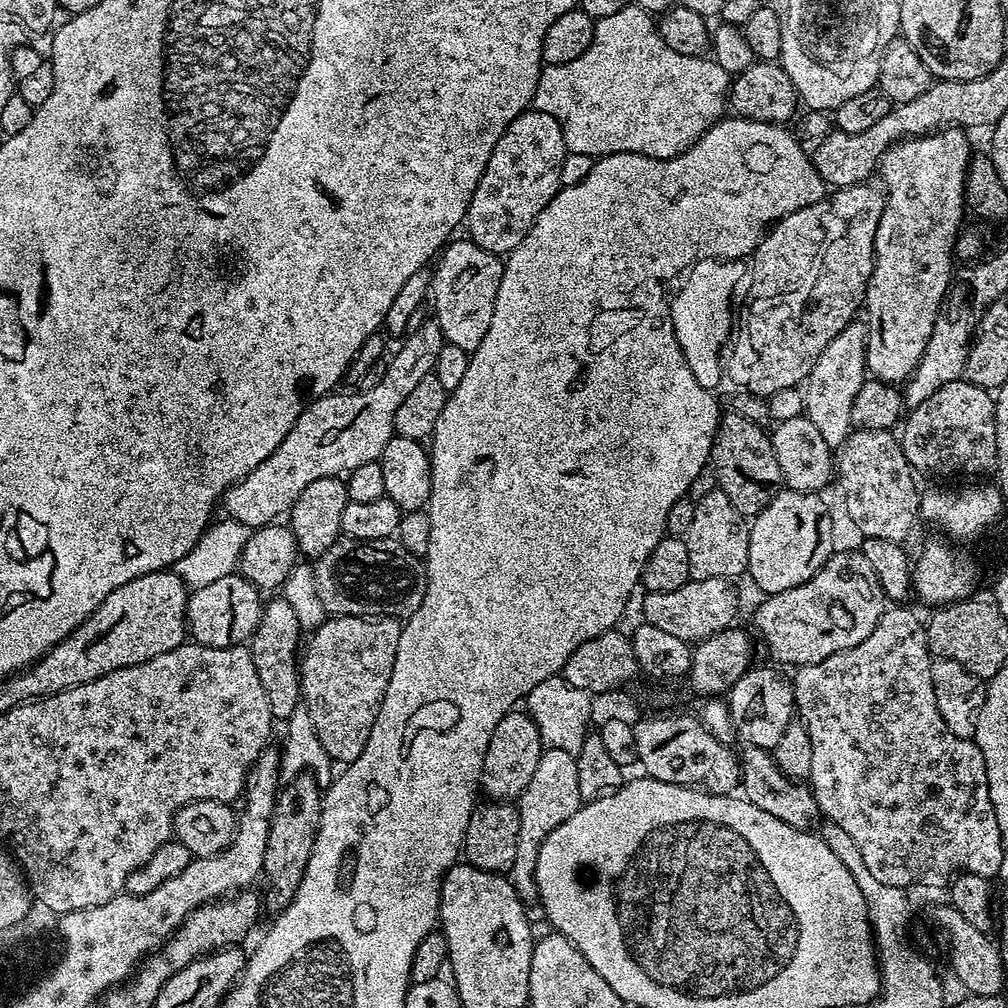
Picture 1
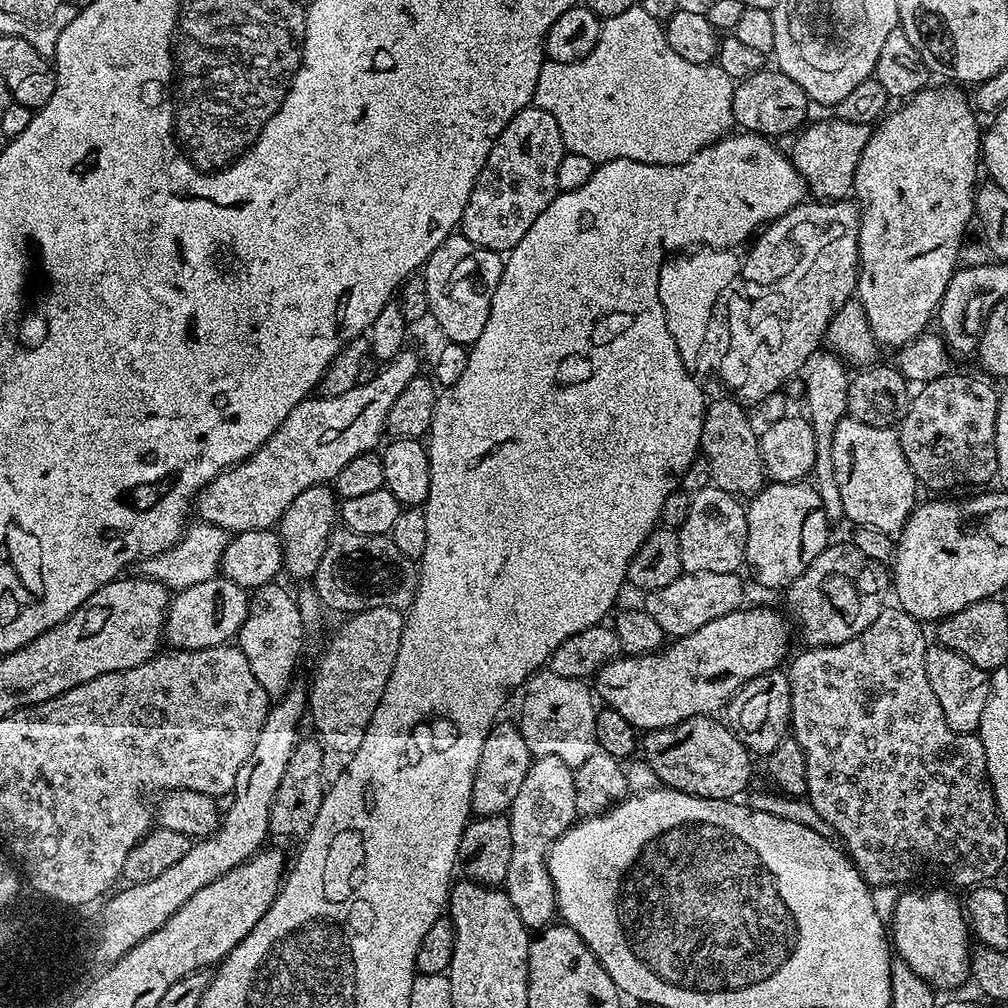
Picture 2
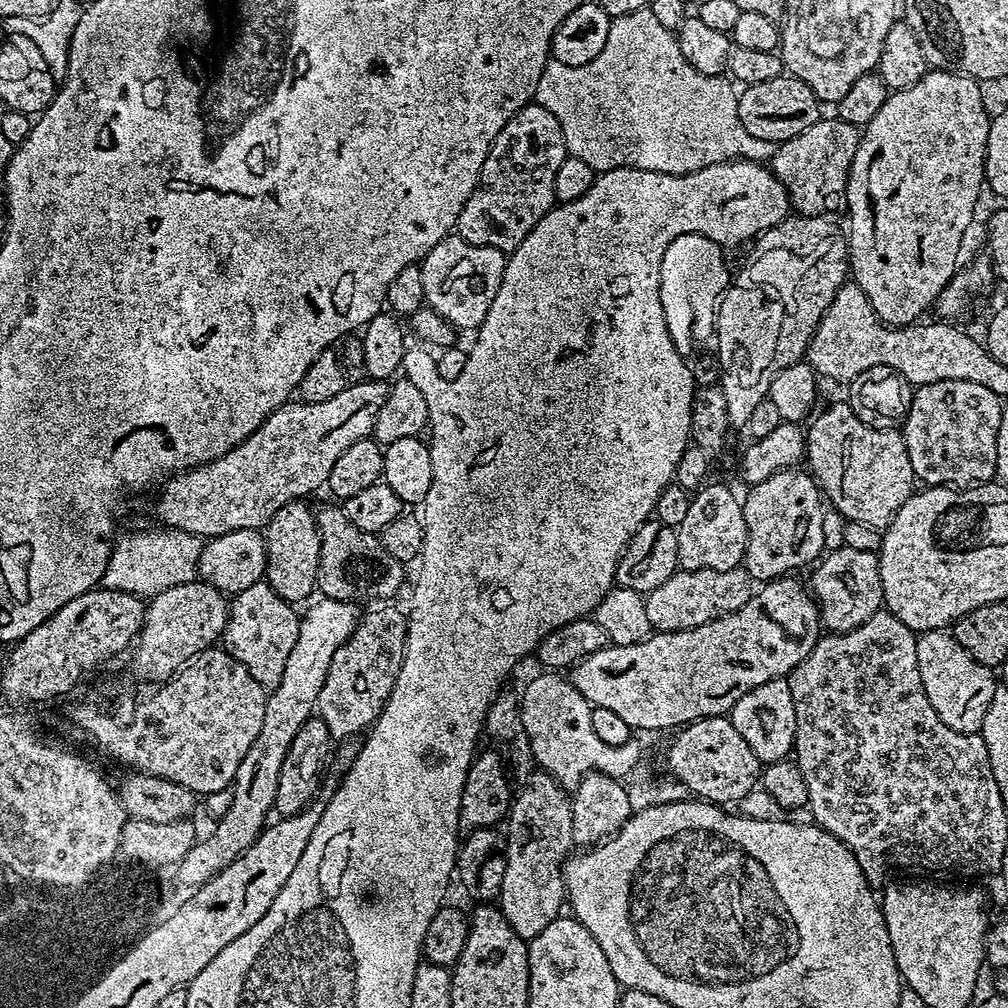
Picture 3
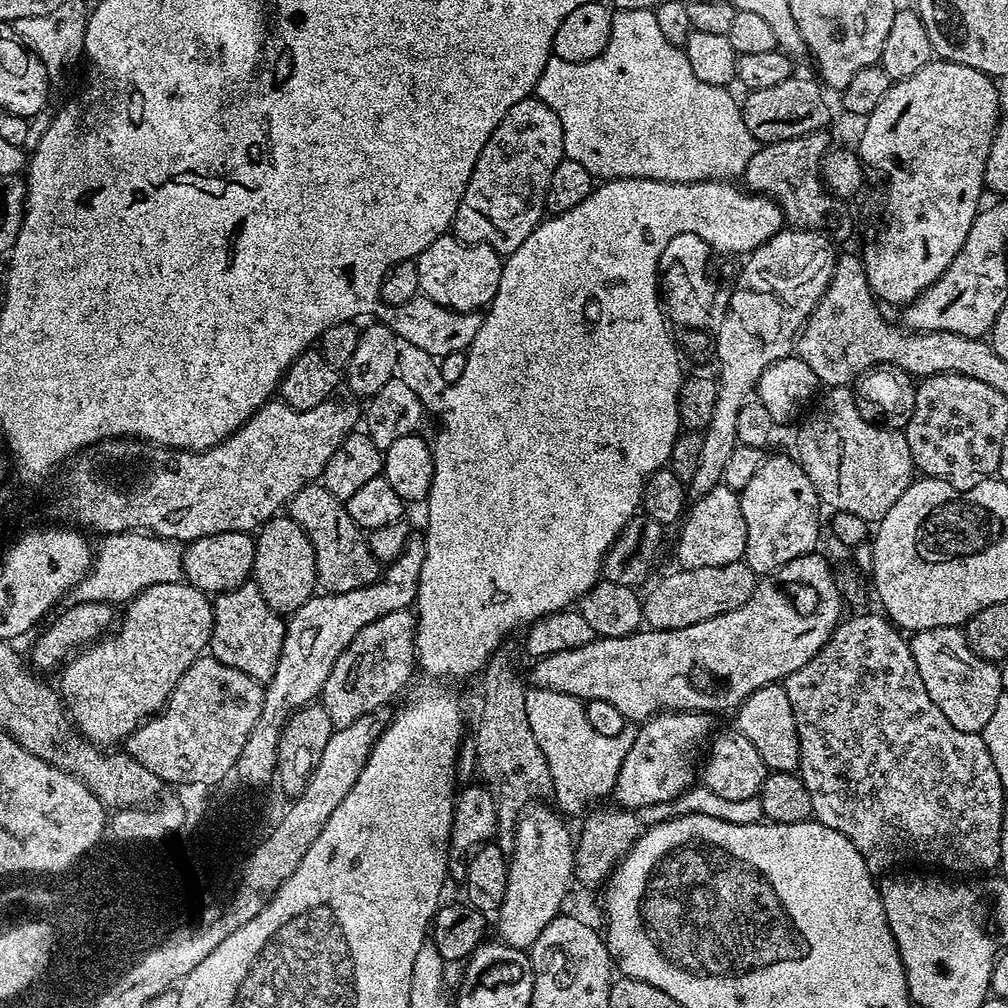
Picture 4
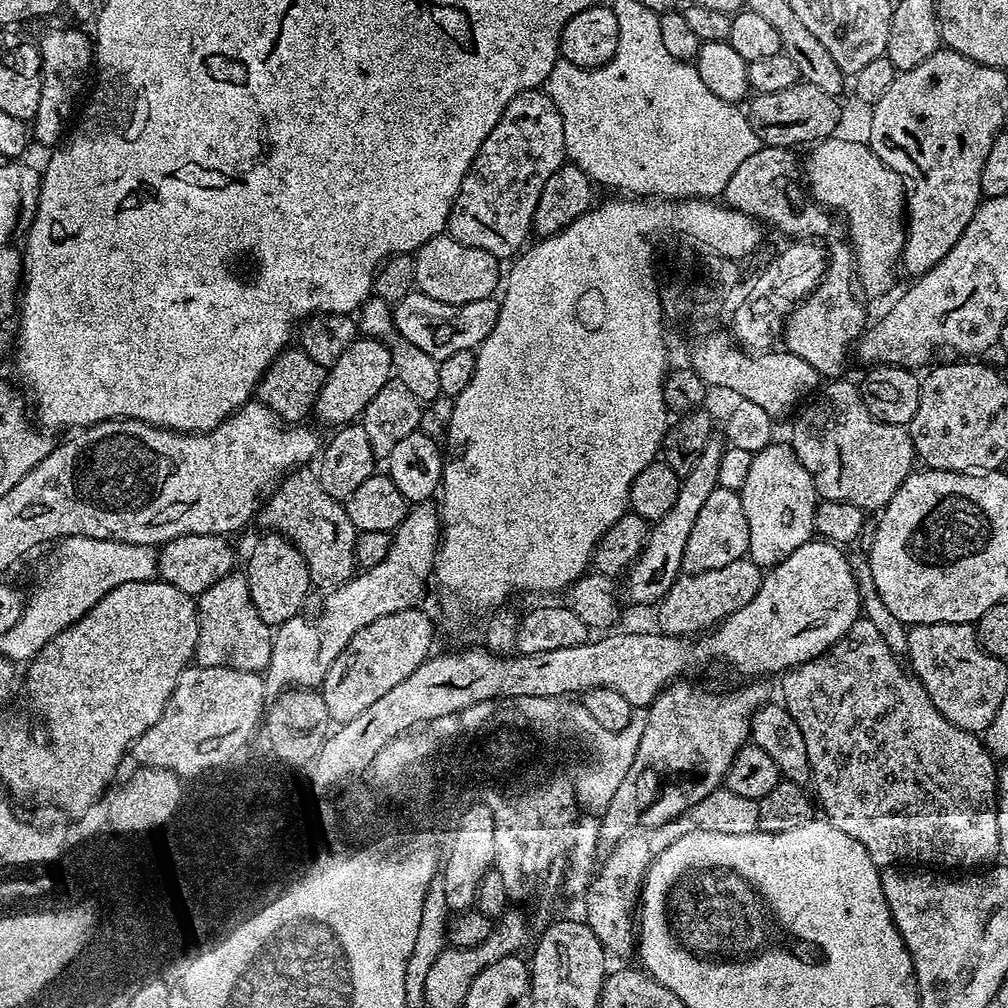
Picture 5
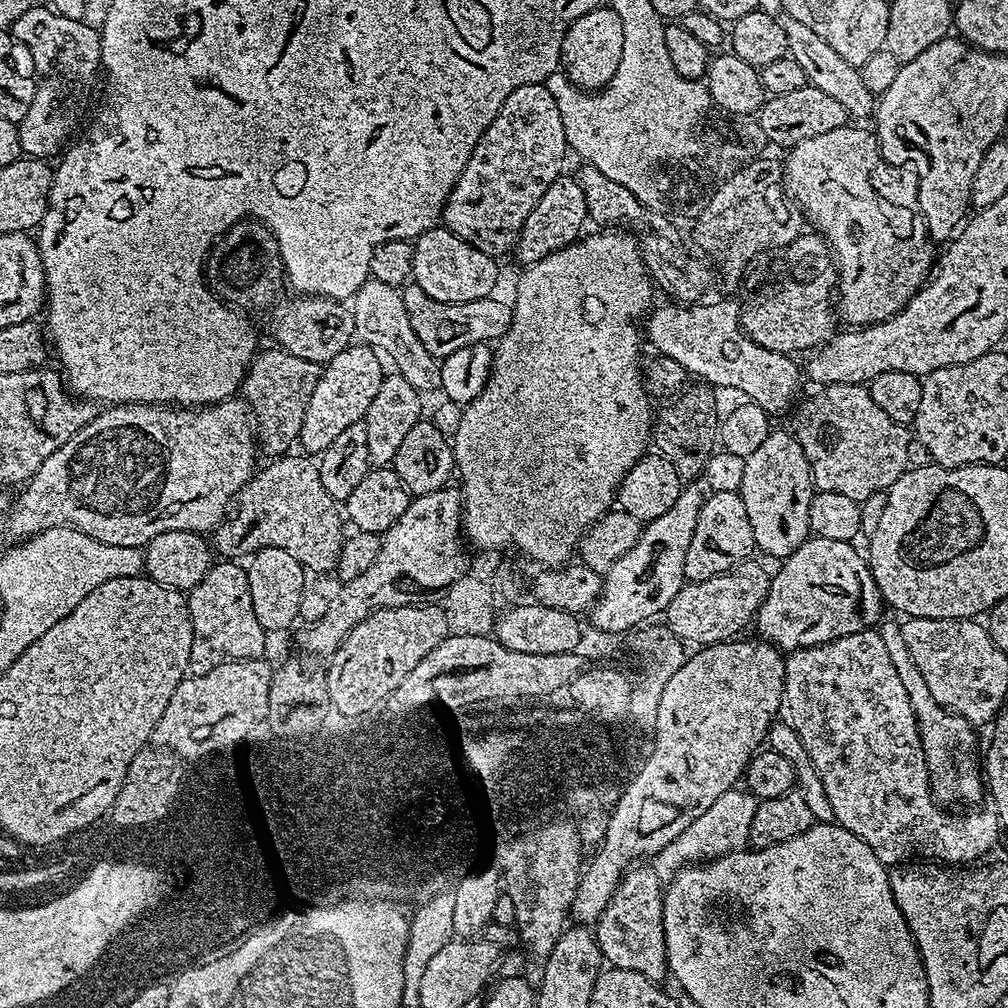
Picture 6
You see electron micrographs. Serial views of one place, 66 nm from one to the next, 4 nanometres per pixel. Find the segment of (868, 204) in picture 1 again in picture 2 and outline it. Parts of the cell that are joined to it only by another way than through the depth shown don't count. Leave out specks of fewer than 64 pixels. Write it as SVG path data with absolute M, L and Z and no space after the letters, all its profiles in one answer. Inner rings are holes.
M848 198L831 202L802 203L796 208L791 208L784 216L773 220L755 237L754 243L746 252L752 260L766 260L766 256L772 258L772 250L782 252L782 248L772 248L774 244L784 246L784 252L788 248L796 248L794 244L800 244L802 248L808 250L818 248L818 258L814 258L814 254L808 254L808 258L812 256L810 268L820 270L820 266L826 266L828 274L822 274L824 270L820 270L820 282L816 282L816 286L800 288L796 292L790 292L788 296L776 296L774 292L768 292L768 288L764 286L758 286L756 290L754 286L746 286L743 283L739 285L739 292L758 298L760 310L768 326L768 330L752 332L756 342L766 340L762 346L754 346L758 348L758 354L752 362L740 362L742 356L740 352L732 352L727 347L723 349L720 376L724 379L726 387L736 388L734 396L741 404L760 406L768 395L780 392L783 384L800 367L799 372L817 355L818 349L824 344L824 335L837 310L847 300L856 296L856 283L860 277L859 238L860 208ZM764 240L772 242L770 248L764 246ZM758 247L764 250L758 252Z

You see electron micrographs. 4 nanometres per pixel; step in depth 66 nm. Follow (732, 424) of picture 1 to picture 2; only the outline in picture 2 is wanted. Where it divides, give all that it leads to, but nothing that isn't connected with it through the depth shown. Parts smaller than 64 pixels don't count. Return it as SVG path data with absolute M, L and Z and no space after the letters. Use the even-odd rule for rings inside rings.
M735 398L716 400L704 410L704 425L700 452L707 458L712 471L712 484L737 498L751 498L766 487L764 469L760 463L760 438L748 421L745 405Z

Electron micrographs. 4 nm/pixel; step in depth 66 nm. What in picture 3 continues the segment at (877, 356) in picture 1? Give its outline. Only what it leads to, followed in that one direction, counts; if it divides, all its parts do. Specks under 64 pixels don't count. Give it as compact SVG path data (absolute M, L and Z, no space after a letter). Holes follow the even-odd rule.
M930 70L914 86L895 89L882 102L882 110L870 118L868 124L863 125L858 142L858 150L854 154L852 172L848 176L848 189L846 190L846 202L848 211L848 228L846 224L846 239L848 241L848 259L850 261L851 279L870 298L870 306L878 314L878 318L884 324L903 326L917 323L920 316L928 307L939 301L942 290L952 281L958 271L960 260L960 247L964 244L964 235L972 224L972 215L976 212L976 203L980 200L980 188L985 187L984 163L986 162L986 138L990 134L990 111L984 105L984 92L981 81L973 76L963 76L961 72L945 72L943 70Z

